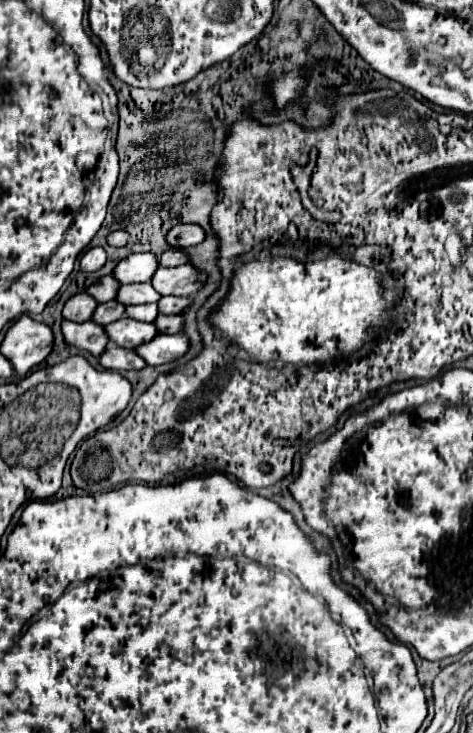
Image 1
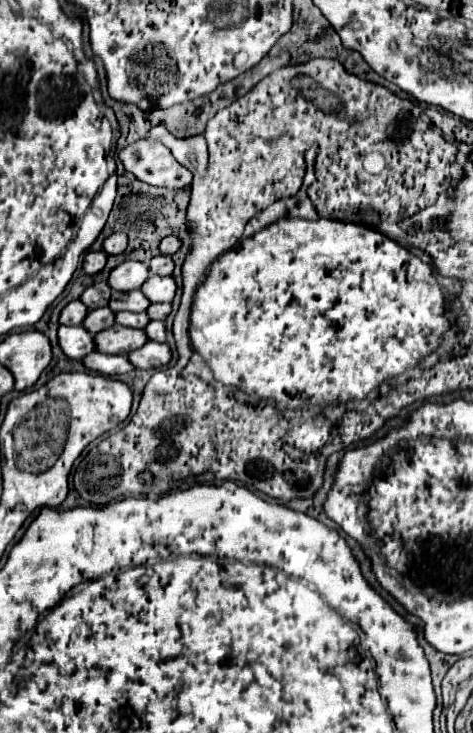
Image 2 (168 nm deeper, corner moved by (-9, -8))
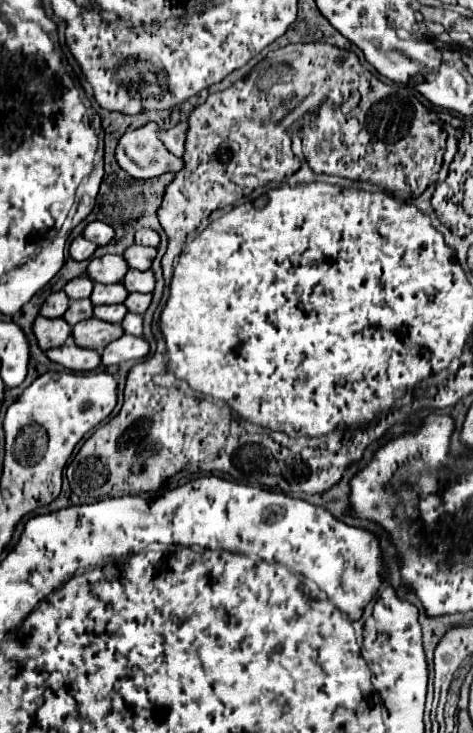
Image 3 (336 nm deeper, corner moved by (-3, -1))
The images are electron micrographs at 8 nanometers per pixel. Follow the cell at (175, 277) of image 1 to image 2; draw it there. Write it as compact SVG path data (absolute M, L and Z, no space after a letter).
M149 276L141 290L151 302L173 302L177 284L171 276Z

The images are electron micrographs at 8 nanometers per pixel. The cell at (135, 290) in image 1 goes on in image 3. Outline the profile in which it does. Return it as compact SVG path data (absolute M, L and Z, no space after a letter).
M95 283L93 293L91 293L91 303L93 305L111 305L111 303L123 303L127 297L127 289L121 283L115 285L99 285Z

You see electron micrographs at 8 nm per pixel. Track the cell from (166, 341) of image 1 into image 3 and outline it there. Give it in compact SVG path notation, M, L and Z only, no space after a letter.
M123 335L111 345L107 345L101 353L103 365L119 365L123 361L139 361L149 353L149 343L143 337L135 335Z

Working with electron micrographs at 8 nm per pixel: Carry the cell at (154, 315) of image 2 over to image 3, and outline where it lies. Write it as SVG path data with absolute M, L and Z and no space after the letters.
M129 293L125 301L129 313L145 313L149 303L151 303L151 295L147 293Z

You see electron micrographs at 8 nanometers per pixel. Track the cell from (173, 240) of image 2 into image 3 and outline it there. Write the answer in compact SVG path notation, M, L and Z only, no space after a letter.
M139 229L135 233L135 243L149 245L149 247L157 247L159 245L159 235L153 229Z

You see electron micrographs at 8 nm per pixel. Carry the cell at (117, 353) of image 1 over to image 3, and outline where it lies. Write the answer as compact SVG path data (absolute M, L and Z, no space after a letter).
M65 343L59 349L49 349L45 355L53 361L59 363L71 371L93 371L101 365L101 355L93 349L83 349L75 343Z

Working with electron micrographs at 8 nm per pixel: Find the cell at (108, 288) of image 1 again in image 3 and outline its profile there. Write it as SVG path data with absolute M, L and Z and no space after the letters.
M85 275L71 279L71 281L63 287L63 291L67 293L67 297L69 297L71 301L75 301L75 299L87 299L87 297L91 295L91 289L93 289L93 283L91 283L91 279L85 277Z

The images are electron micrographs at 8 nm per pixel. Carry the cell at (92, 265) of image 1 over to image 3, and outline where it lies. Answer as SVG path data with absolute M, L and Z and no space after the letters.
M79 235L79 237L75 237L75 239L71 241L71 245L69 245L69 255L71 255L71 259L75 259L75 261L83 261L83 259L89 259L95 249L97 249L95 243L91 243L91 241L87 241L87 239L83 239L83 237Z

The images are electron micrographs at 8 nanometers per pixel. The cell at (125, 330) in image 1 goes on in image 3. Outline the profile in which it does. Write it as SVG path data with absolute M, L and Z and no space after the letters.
M97 317L81 321L71 329L71 337L79 347L95 349L95 351L103 351L111 341L119 339L121 335L123 335L123 329L119 325L101 321Z

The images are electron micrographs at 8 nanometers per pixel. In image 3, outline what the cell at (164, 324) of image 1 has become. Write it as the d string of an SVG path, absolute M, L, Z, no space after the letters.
M127 313L127 317L123 317L123 321L121 321L121 327L125 333L139 337L143 333L143 319L141 319L141 315Z

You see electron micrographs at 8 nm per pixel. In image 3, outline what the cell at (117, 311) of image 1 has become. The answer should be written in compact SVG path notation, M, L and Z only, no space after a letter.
M79 299L79 301L71 301L69 303L69 309L65 311L63 319L69 323L69 325L75 325L79 321L85 321L93 317L93 305L89 299Z

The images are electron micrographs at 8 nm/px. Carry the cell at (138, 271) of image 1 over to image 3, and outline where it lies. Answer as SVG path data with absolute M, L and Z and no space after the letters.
M103 255L99 259L91 259L87 277L93 283L119 283L127 271L129 265L121 255Z

